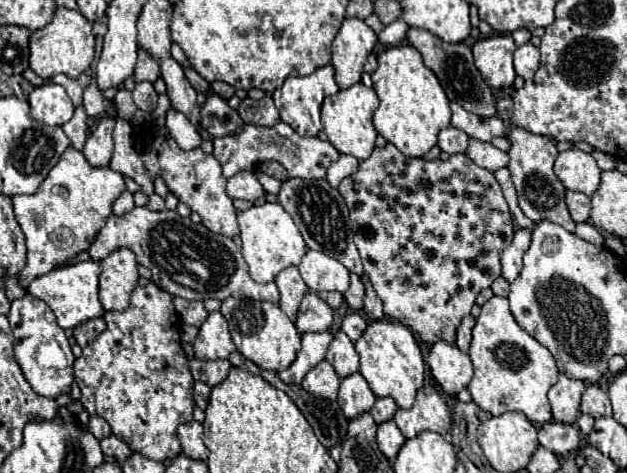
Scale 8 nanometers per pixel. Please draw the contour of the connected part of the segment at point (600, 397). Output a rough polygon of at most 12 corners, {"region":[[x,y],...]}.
{"region":[[597,385],[581,397],[581,413],[595,419],[611,415],[611,401]]}

